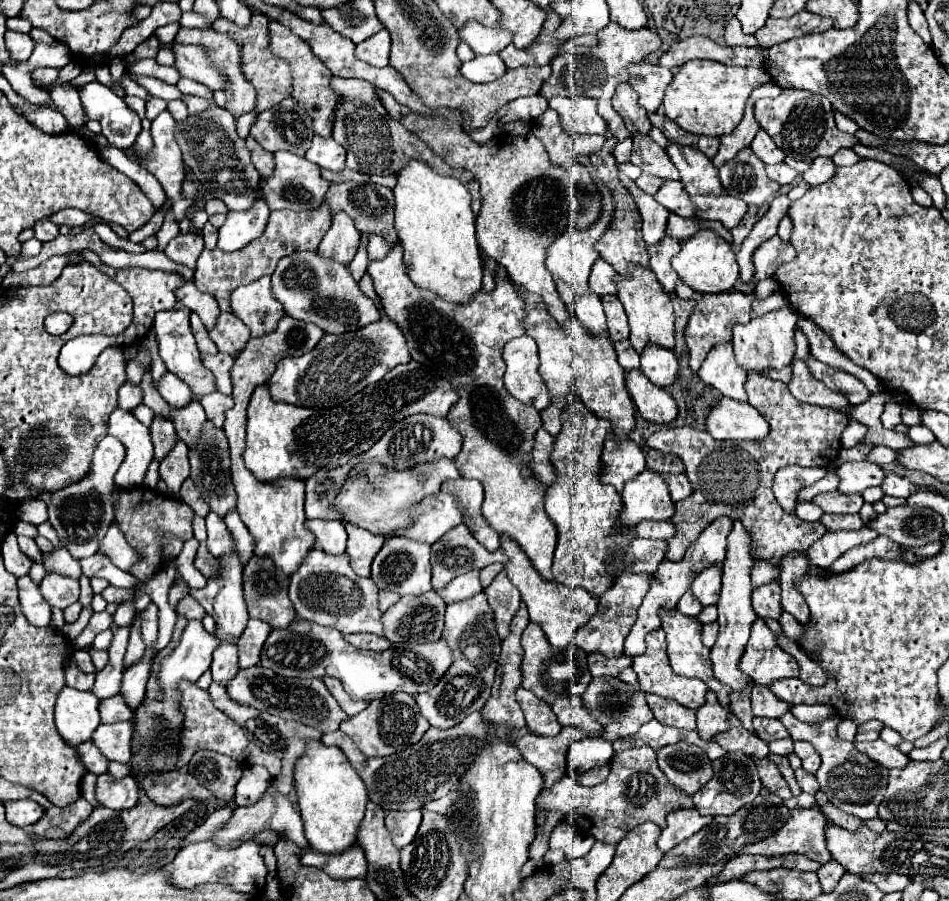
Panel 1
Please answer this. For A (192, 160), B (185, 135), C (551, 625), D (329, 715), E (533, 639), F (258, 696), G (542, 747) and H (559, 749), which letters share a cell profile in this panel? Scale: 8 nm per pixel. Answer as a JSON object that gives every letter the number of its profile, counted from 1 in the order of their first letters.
{"A":1,"B":1,"C":2,"D":3,"E":4,"F":3,"G":5,"H":5}

